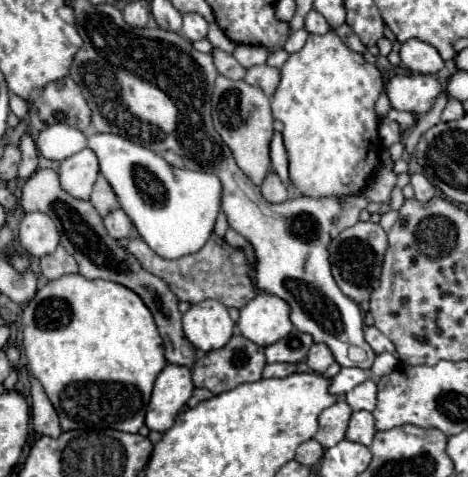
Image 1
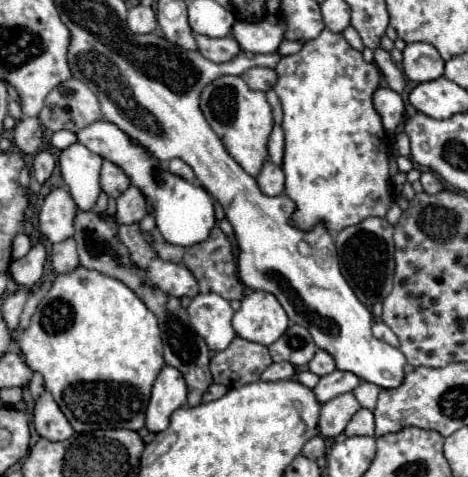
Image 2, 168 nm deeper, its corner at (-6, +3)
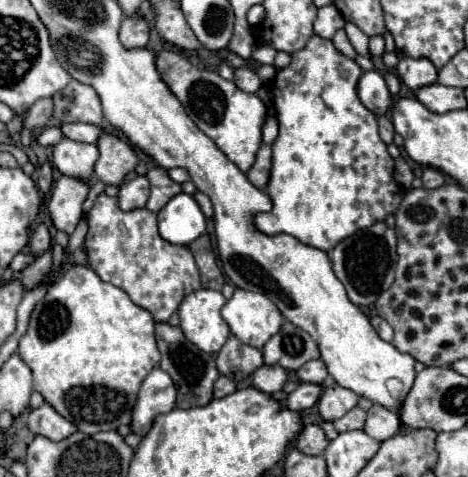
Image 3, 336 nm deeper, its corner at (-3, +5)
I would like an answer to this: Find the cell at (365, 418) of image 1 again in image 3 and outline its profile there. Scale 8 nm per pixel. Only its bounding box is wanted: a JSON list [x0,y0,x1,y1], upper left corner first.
[333,406,367,432]

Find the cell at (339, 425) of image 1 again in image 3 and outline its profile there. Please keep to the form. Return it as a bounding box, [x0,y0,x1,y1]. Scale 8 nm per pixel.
[317,384,359,420]

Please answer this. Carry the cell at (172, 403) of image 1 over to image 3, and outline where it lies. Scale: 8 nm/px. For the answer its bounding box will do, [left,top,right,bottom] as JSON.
[131,368,177,436]

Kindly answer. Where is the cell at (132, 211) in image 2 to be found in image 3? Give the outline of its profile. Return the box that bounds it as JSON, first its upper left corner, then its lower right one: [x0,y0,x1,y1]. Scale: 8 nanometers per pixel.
[119,176,149,210]

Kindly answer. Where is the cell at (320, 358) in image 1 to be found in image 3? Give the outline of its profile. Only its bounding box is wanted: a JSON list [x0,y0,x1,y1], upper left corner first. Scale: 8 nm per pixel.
[297,360,329,384]

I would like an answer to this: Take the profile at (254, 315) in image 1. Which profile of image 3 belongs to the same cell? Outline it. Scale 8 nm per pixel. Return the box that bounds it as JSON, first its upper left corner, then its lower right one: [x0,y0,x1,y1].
[221,288,283,348]

